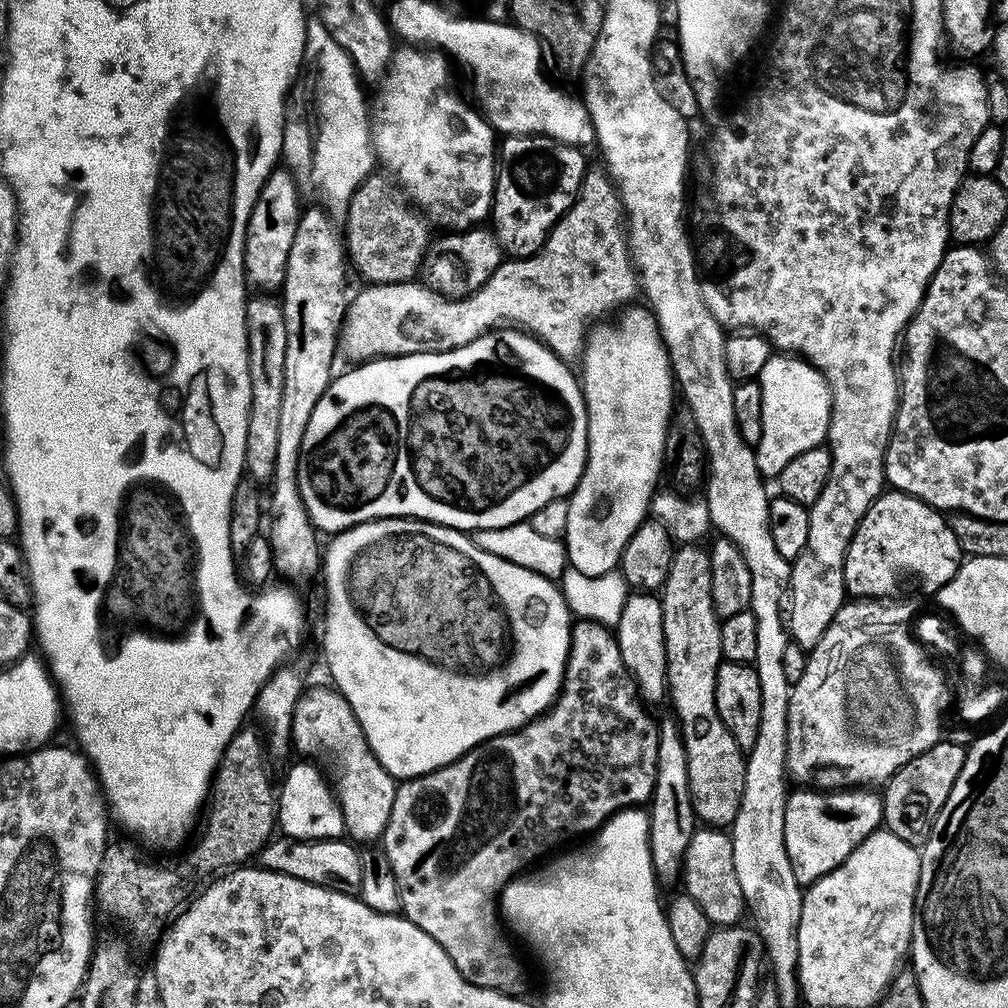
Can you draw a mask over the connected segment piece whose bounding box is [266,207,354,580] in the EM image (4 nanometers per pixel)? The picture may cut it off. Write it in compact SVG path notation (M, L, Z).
M305 207L300 214L298 230L294 236L294 246L290 248L288 270L282 285L282 303L284 306L284 325L286 326L286 383L282 386L282 404L278 413L278 454L274 462L272 479L272 501L267 501L266 512L272 517L266 520L268 545L272 547L272 567L277 573L298 580L306 574L316 573L322 566L322 544L316 541L318 530L306 514L306 506L302 502L302 494L298 490L298 458L302 446L302 434L306 432L306 422L318 404L318 398L328 389L334 379L332 372L332 355L338 345L338 333L342 327L344 313L354 295L348 289L349 265L346 263L346 240L336 229L336 224L320 208Z

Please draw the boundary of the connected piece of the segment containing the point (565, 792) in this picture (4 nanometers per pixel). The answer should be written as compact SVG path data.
M577 619L572 625L572 641L568 651L568 661L564 667L564 682L560 685L560 695L546 712L541 712L535 720L529 720L523 728L514 732L504 732L501 736L491 736L483 744L477 744L469 752L451 760L448 764L429 772L425 776L404 778L396 785L394 806L390 810L390 818L386 822L382 833L382 851L388 860L388 866L396 879L400 891L400 906L403 915L414 926L418 926L454 962L454 966L466 979L480 988L495 988L498 992L515 993L520 984L520 964L504 937L505 929L502 927L501 917L498 915L498 893L509 880L513 879L521 870L535 865L539 856L547 857L551 848L572 840L575 836L587 837L593 830L624 808L644 806L653 798L656 786L656 773L659 766L659 734L657 721L643 708L642 697L637 689L636 680L628 673L628 668L622 662L622 654L618 650L618 642L613 629L597 620Z

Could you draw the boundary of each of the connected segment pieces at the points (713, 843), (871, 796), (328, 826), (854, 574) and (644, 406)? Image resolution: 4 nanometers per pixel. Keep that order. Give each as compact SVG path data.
M704 826L701 832L699 830L692 832L691 840L682 859L682 875L684 874L682 888L705 914L711 913L712 904L723 908L718 916L722 919L720 921L728 924L741 919L739 916L744 912L745 899L743 886L738 884L738 874L734 874L732 837L727 831L716 831L720 830L712 826Z
M864 786L839 790L801 788L801 792L789 791L784 802L784 849L792 867L791 879L807 886L830 874L871 832L881 827L884 801L879 791Z
M296 764L285 774L284 785L278 788L276 823L290 840L331 840L343 837L346 832L346 819L337 793L312 764Z
M885 490L868 507L866 514L860 520L860 525L856 527L855 534L852 535L852 541L846 550L846 558L844 559L844 587L847 595L852 598L871 598L885 602L896 602L901 598L912 598L908 596L928 596L928 598L932 598L935 597L939 588L946 586L946 582L950 582L950 578L954 578L954 574L960 569L961 563L962 553L958 546L958 538L954 538L954 530L950 530L945 513L930 507L926 502L922 502L905 492Z
M636 306L625 307L615 317L617 320L613 324L604 324L605 322L597 323L587 333L584 351L582 353L582 361L584 360L582 387L584 389L584 405L588 408L588 461L586 462L584 473L578 482L578 486L572 492L571 496L567 497L568 513L566 514L566 530L562 539L568 554L569 565L578 570L582 570L582 574L590 574L591 576L601 576L602 574L613 571L619 565L620 555L626 546L626 542L630 542L634 530L638 530L638 526L643 524L649 515L652 497L658 491L658 485L656 483L660 480L660 468L663 469L665 467L664 447L666 446L668 427L672 421L674 411L674 401L672 402L674 369L667 347L662 339L662 333L659 330L655 316L647 307L644 307L645 309L634 307Z

